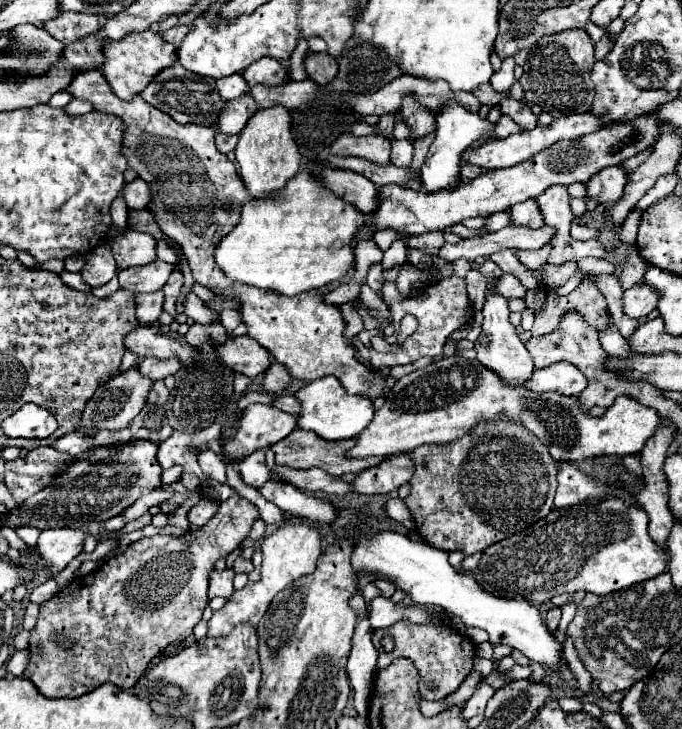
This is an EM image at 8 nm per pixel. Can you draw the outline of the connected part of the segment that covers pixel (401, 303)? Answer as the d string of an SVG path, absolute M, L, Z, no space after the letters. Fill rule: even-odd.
M450 276L450 278L440 278L438 282L430 282L426 284L418 294L414 296L402 296L396 288L396 282L390 282L386 280L382 290L380 290L380 296L382 300L388 304L388 310L390 312L402 312L402 314L414 314L418 318L418 328L416 332L402 344L402 350L398 354L380 354L376 350L370 348L370 332L368 330L362 330L360 332L360 340L368 346L370 350L370 364L374 368L392 368L396 364L408 364L408 362L414 362L422 356L440 356L442 354L442 348L448 340L448 336L454 332L454 330L460 330L462 326L468 326L472 316L474 316L474 310L472 310L472 304L470 304L470 298L468 298L468 292L466 292L466 280L464 278L458 278L458 276Z

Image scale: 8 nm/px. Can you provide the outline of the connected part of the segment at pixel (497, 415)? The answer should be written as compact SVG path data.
M452 356L400 378L384 406L376 410L370 426L358 436L350 456L392 456L416 450L422 444L448 444L462 438L478 424L498 422L502 416L522 424L548 448L554 460L562 462L636 454L644 448L658 424L658 412L654 408L628 396L618 396L604 414L594 416L582 410L582 402L576 396L562 396L558 392L536 394L528 390L526 382L512 386L494 370L478 364L478 360Z

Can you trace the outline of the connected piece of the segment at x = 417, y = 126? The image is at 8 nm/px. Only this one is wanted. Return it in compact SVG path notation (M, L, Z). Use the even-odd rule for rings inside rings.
M410 98L406 102L402 102L402 122L410 128L412 136L410 140L418 140L430 132L434 132L434 114L432 110L426 110L422 106L418 106L416 102L410 102Z

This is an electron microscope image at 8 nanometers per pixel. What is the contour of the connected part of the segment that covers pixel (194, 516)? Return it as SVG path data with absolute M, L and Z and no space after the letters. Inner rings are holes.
M202 498L196 506L190 508L188 520L190 520L190 524L194 524L194 526L202 526L202 524L208 522L216 512L218 512L218 502L208 500L208 498Z

